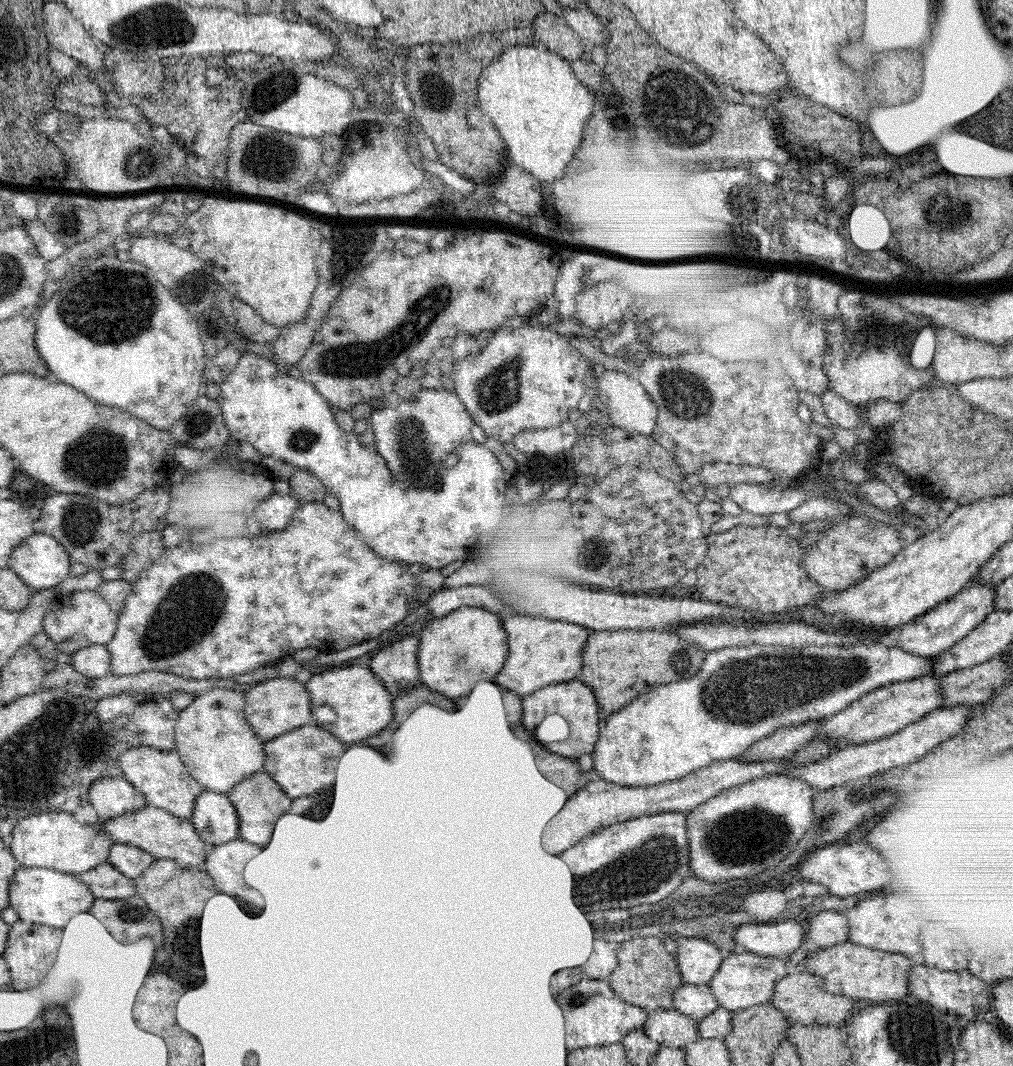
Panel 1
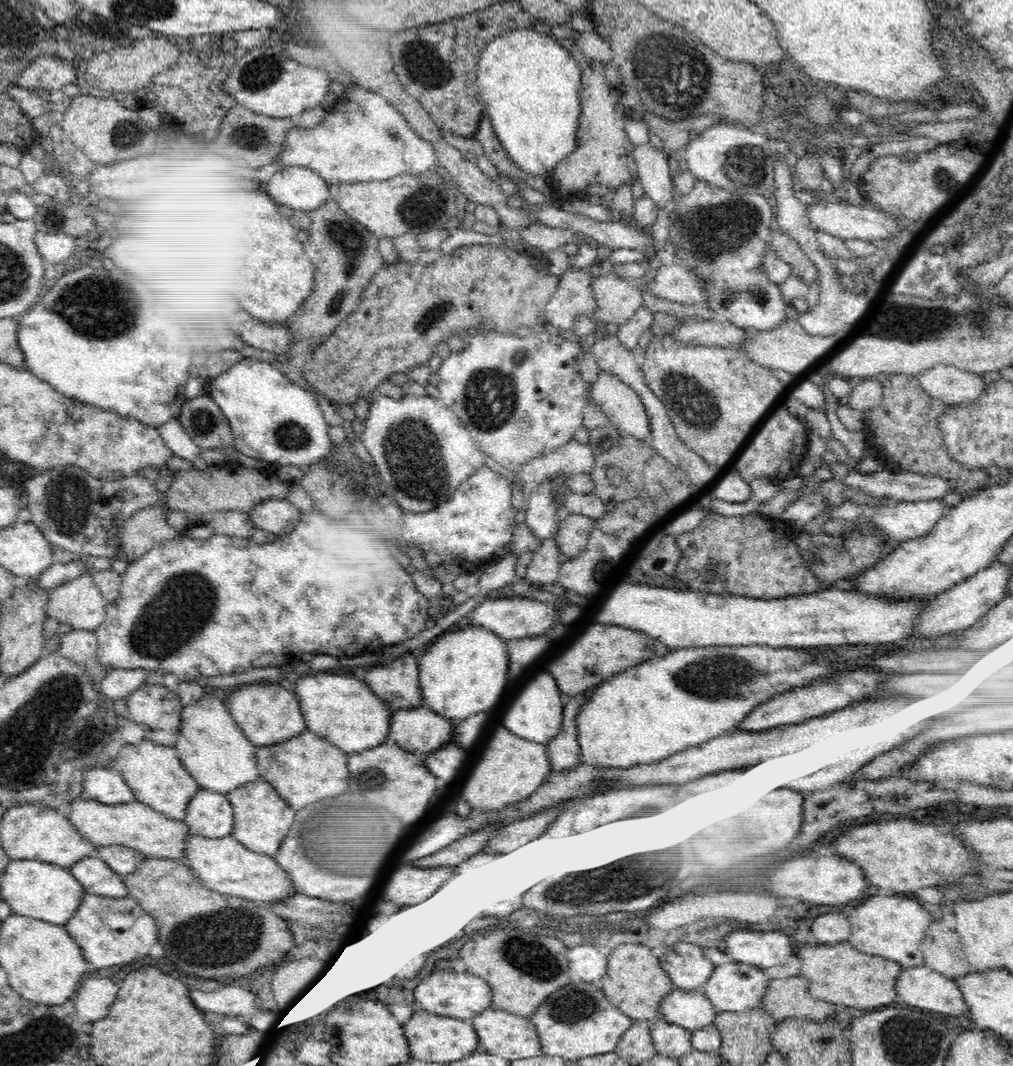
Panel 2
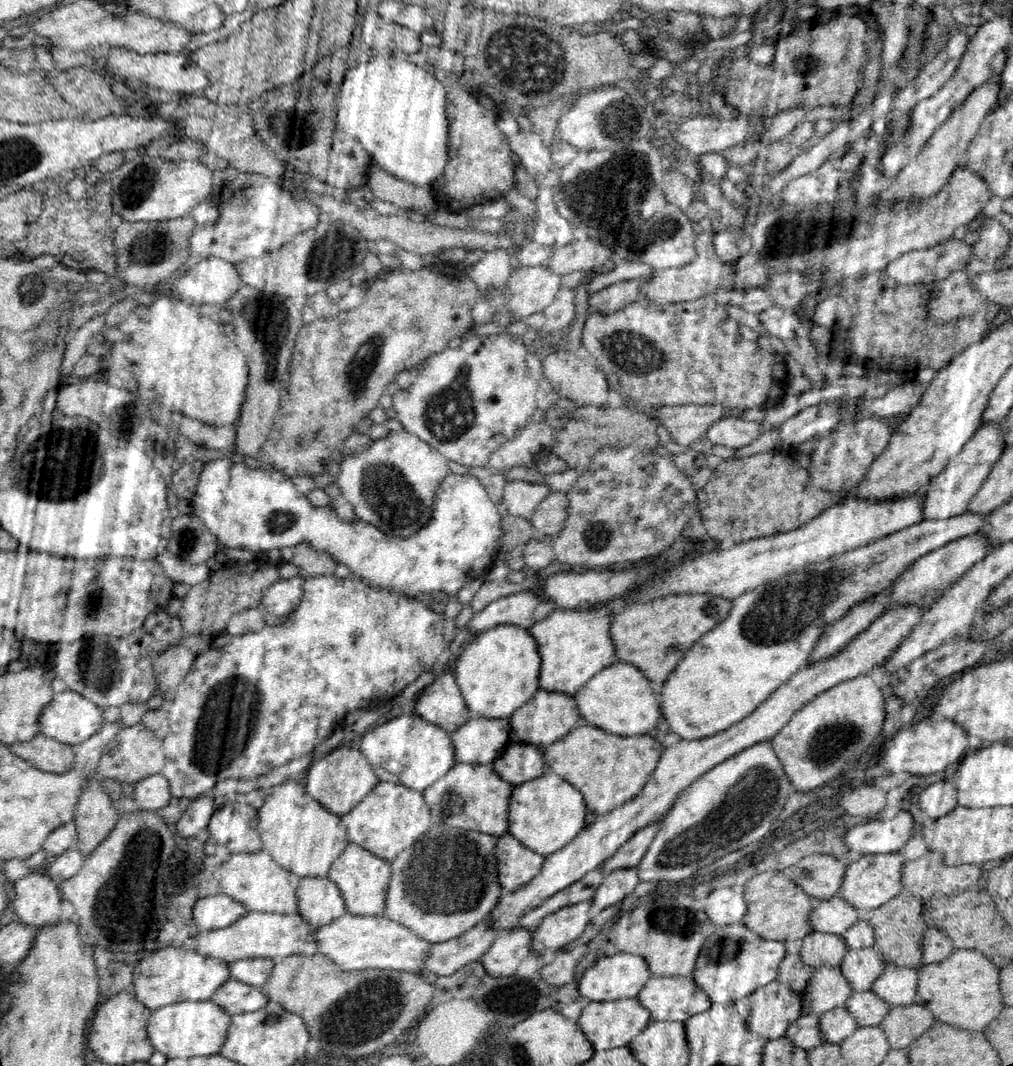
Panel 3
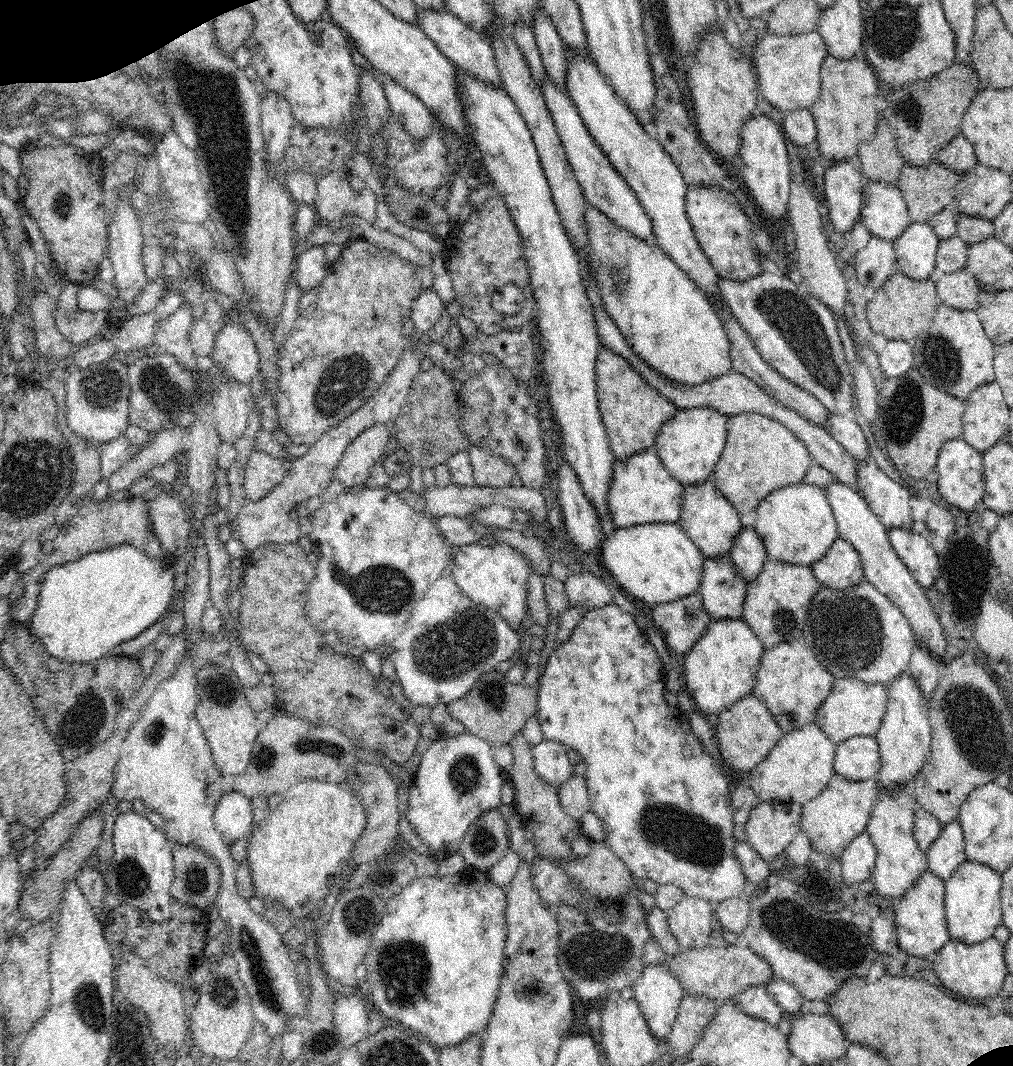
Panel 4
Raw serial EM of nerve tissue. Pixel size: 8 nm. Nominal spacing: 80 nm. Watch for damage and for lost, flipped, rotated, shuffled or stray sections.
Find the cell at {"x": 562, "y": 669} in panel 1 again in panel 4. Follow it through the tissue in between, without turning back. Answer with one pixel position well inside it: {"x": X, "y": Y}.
{"x": 643, "y": 492}

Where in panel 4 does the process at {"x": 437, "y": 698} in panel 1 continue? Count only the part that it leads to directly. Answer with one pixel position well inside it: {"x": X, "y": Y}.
{"x": 723, "y": 592}

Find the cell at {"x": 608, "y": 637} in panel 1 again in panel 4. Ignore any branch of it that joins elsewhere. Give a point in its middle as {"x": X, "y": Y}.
{"x": 632, "y": 413}

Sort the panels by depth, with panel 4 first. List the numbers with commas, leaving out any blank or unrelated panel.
4, 2, 3, 1

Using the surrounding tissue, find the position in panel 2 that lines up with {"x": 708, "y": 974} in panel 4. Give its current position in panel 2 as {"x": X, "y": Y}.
{"x": 23, "y": 605}

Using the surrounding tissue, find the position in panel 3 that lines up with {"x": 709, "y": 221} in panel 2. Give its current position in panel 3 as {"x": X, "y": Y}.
{"x": 602, "y": 182}

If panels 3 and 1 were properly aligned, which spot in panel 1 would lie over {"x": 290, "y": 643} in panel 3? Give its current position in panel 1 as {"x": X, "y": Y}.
{"x": 267, "y": 561}

